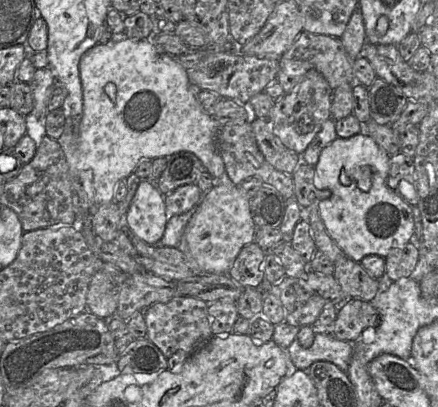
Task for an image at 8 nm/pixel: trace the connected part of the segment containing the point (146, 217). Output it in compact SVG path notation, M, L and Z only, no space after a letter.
M142 179L126 213L132 232L144 242L156 244L162 238L170 217L165 196L156 183Z

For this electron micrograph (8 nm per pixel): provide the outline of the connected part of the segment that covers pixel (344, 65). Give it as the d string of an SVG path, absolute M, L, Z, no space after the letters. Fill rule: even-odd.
M302 31L291 47L278 60L277 81L284 93L289 93L307 71L315 69L335 90L342 84L354 84L353 61L346 53L340 38Z

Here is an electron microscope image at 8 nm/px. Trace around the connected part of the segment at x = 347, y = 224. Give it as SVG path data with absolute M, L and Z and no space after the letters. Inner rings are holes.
M364 129L356 135L350 138L336 138L333 142L322 149L318 162L315 165L314 186L317 191L329 190L331 196L328 199L319 200L317 202L318 212L323 221L329 236L343 251L345 256L352 259L355 262L361 262L361 260L367 255L377 255L382 258L386 258L393 249L401 248L410 242L414 236L414 220L412 214L412 208L401 198L401 196L394 190L387 186L387 177L389 173L389 159L390 156L370 137Z

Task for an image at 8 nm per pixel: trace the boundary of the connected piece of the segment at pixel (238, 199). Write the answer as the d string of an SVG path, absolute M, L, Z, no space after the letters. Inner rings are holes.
M226 176L205 193L193 210L178 248L208 273L229 274L240 250L255 240L256 225L250 211L250 199Z

